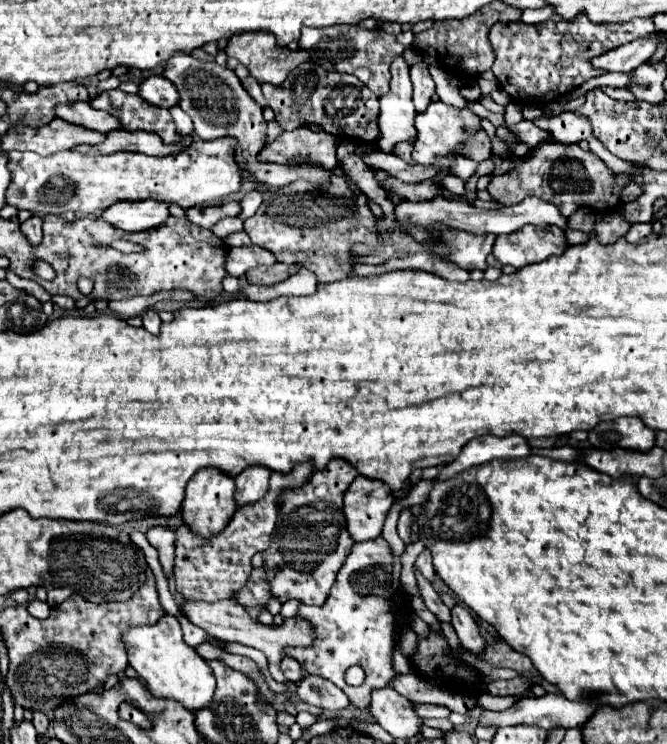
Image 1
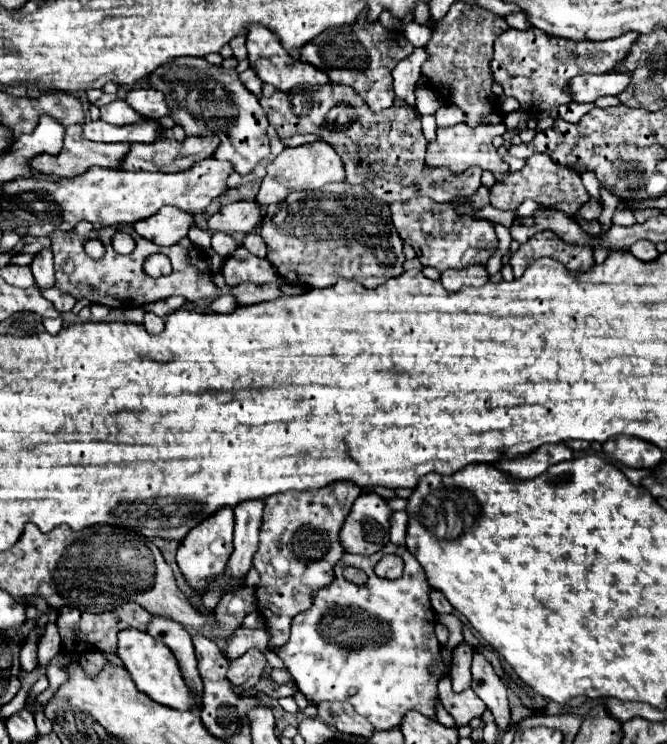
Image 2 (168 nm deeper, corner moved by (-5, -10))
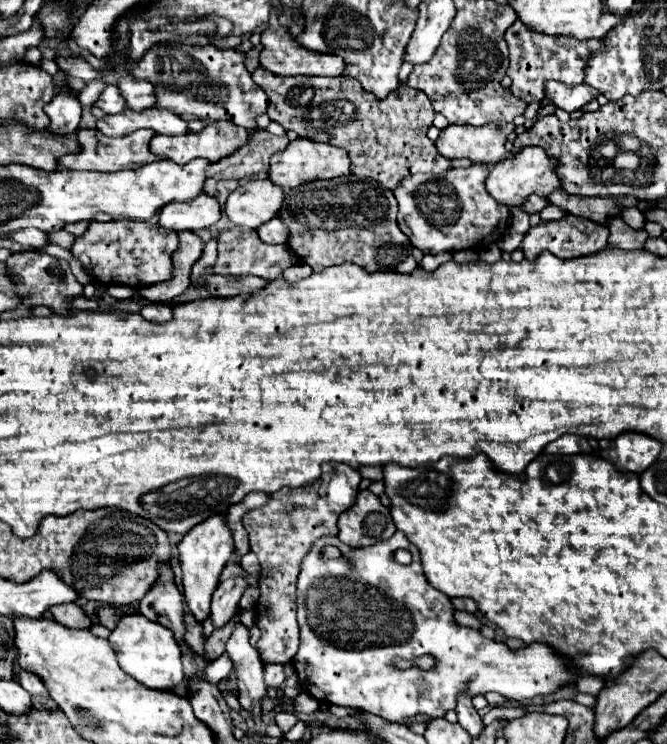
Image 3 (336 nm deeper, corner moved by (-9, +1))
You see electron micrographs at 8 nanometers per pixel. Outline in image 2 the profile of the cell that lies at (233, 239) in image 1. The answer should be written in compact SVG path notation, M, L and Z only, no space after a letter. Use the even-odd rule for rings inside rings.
M249 233L249 235L245 235L243 237L243 247L247 247L253 255L257 255L257 257L265 257L267 255L267 245L265 245L265 241L261 239L261 235L259 233Z

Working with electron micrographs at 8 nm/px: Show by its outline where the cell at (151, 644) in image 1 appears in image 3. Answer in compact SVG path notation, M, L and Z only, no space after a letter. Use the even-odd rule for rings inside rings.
M141 614L123 616L117 628L111 632L109 644L117 652L121 670L125 670L131 678L135 678L147 688L173 690L185 678L181 666L181 650L173 640L173 632L169 632L169 628L161 624L153 624L151 620L145 620L145 616Z

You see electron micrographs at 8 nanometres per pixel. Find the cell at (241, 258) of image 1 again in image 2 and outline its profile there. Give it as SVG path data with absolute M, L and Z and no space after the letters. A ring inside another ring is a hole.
M241 245L225 259L221 273L229 287L235 287L243 281L263 285L263 283L273 283L279 279L277 269L267 259L249 255L249 251L245 251L245 247Z

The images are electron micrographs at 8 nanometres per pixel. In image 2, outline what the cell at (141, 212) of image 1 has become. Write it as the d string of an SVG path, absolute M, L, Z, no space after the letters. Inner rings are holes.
M161 207L157 215L143 219L141 223L135 223L135 231L151 239L157 245L173 245L187 237L189 229L195 225L195 217L177 209L177 207Z

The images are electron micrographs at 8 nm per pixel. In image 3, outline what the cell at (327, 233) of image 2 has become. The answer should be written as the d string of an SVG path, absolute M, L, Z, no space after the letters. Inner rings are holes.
M343 176L297 186L285 194L277 218L289 228L287 246L299 262L309 264L315 272L343 262L353 262L367 272L395 270L409 274L417 268L411 242L397 224L397 200L391 190L373 180Z

